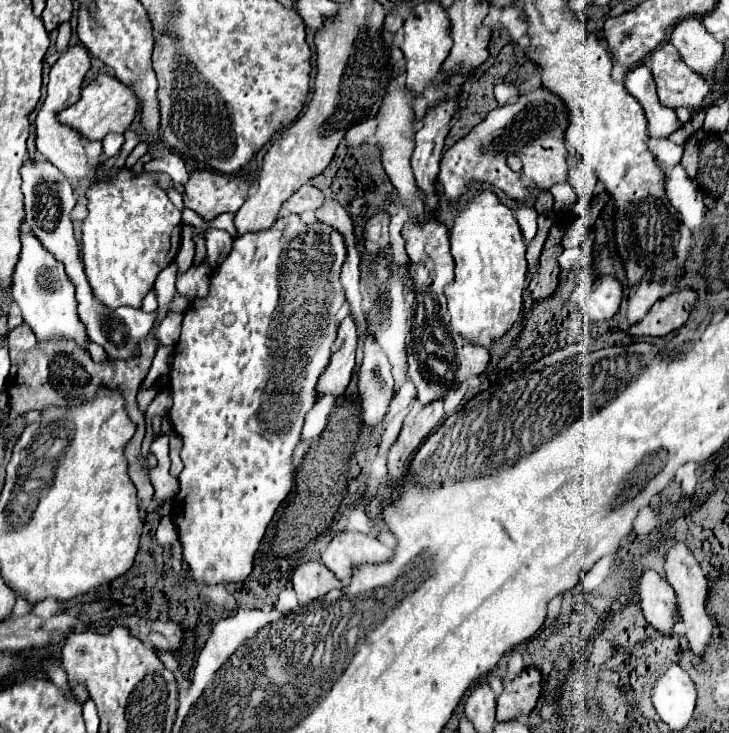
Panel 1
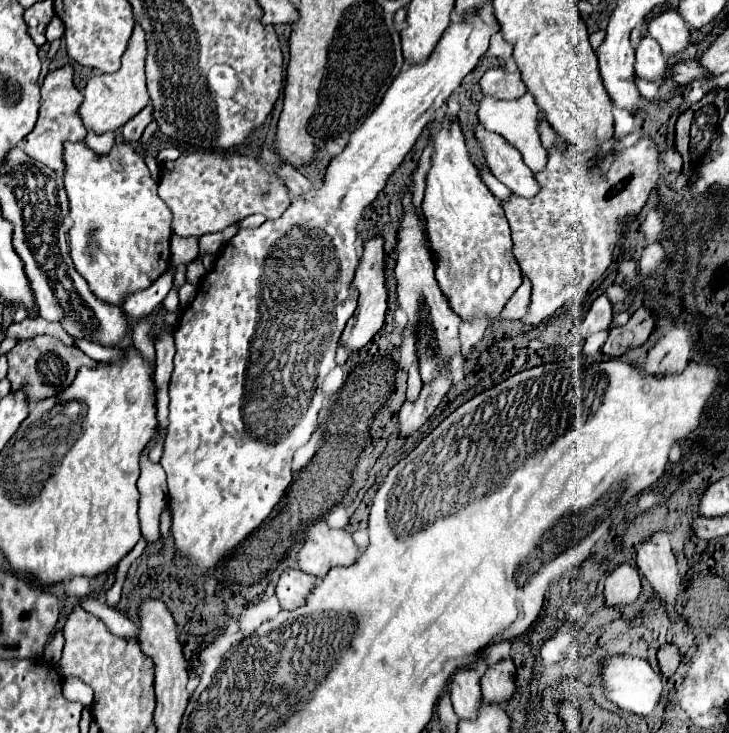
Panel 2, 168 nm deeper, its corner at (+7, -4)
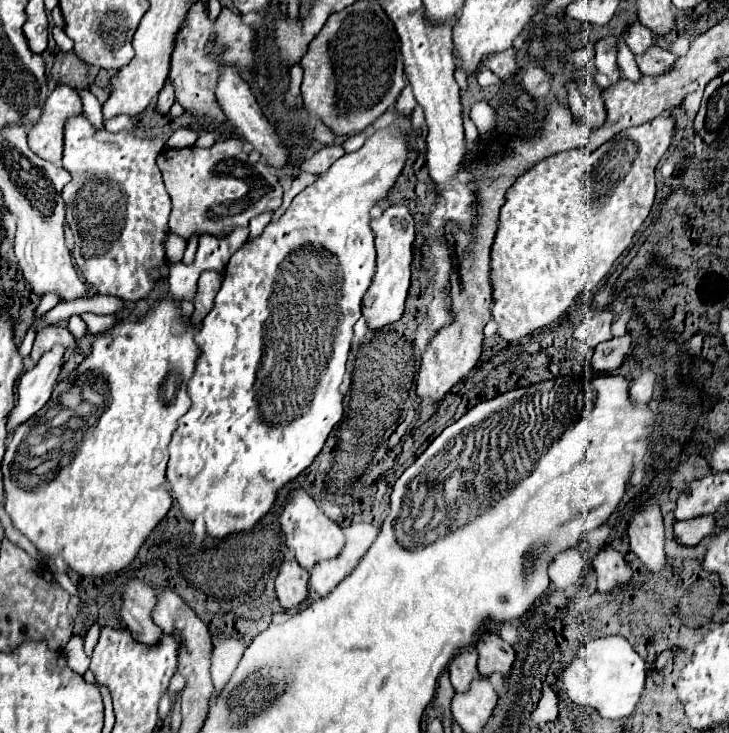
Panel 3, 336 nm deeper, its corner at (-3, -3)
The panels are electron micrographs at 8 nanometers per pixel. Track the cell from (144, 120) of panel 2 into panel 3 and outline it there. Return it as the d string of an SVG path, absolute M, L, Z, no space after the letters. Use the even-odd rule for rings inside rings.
M166 82L164 88L162 88L160 94L158 94L158 104L156 104L156 106L158 106L158 110L160 110L162 114L168 114L172 102L174 102L174 86L172 86L170 82Z

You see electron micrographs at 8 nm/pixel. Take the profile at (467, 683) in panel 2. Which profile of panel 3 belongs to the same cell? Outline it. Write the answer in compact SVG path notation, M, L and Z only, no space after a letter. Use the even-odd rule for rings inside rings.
M474 644L462 648L448 664L448 672L450 672L450 682L454 686L456 692L464 692L470 686L470 680L474 676L478 676L476 670L476 662L478 662L478 654Z

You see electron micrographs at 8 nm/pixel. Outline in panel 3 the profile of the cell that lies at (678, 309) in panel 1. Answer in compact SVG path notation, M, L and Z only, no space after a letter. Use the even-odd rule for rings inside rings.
M626 334L626 336L622 336L622 338L614 338L614 344L610 344L610 342L606 342L606 344L600 344L596 350L594 350L594 354L592 354L592 358L590 358L590 366L596 370L596 372L606 372L606 374L610 374L610 372L614 372L616 368L620 368L620 364L622 364L622 356L630 350L630 334Z

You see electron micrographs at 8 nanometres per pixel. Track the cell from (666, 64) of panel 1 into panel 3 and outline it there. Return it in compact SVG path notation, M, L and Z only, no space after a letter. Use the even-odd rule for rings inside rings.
M638 20L632 22L632 24L628 24L624 40L626 40L628 48L632 50L632 54L644 54L654 44L652 32L646 26L642 26Z

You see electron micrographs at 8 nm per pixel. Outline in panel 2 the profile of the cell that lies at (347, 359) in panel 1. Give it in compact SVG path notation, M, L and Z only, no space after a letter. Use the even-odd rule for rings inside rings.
M374 237L372 241L364 243L364 255L360 259L360 265L356 269L356 277L352 281L352 287L358 291L358 307L356 307L354 315L348 319L346 329L342 333L342 343L352 353L360 351L384 325L386 287L384 287L384 249L382 247L384 247L382 237Z

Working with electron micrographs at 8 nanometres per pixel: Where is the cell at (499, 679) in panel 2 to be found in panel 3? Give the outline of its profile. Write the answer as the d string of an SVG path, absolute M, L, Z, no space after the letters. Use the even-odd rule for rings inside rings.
M482 632L480 640L476 642L478 650L478 672L482 676L490 676L492 672L500 672L506 676L514 662L514 650L506 644L498 634Z

